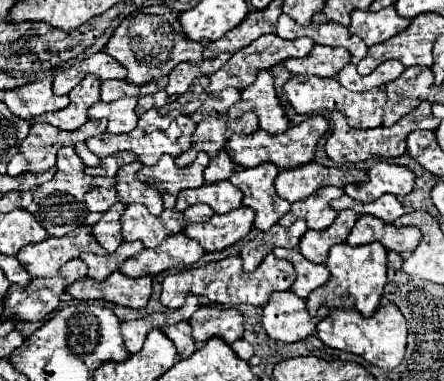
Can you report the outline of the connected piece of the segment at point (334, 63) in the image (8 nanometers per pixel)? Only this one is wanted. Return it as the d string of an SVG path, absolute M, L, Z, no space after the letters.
M315 44L313 52L305 58L289 58L285 68L291 74L313 74L321 78L335 78L343 66L351 62L351 54L345 48L331 48Z

